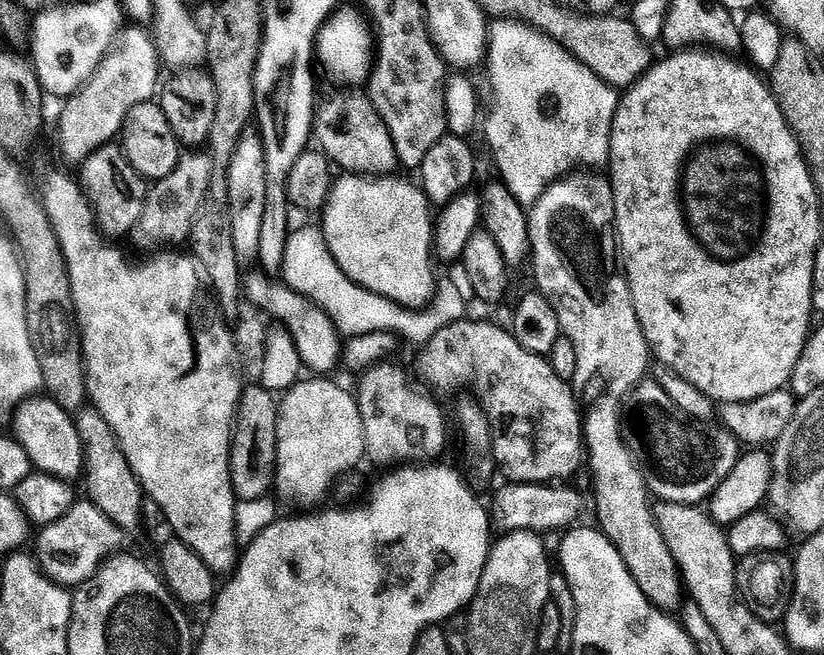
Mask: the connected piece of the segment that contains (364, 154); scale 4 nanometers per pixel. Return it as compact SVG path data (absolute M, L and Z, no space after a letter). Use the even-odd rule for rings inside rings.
M344 90L319 105L315 115L314 134L319 149L333 165L350 174L385 176L399 169L396 147L384 120L367 93Z

